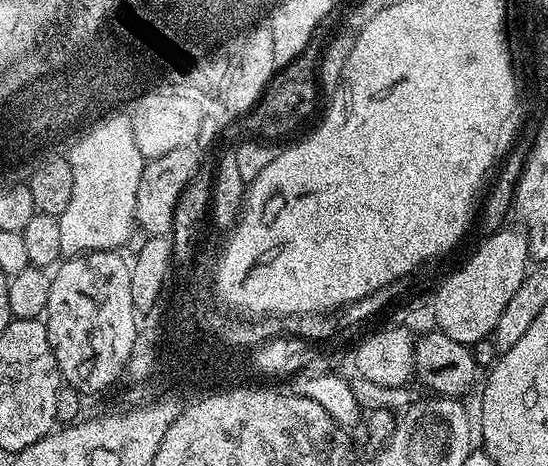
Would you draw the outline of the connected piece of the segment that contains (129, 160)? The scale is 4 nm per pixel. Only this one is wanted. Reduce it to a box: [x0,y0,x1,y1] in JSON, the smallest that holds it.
[58,119,146,258]

